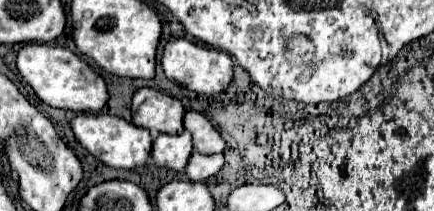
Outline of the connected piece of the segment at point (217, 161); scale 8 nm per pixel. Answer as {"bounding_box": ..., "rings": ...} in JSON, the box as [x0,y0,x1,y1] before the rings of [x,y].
{"bounding_box":[185,153,225,181],"rings":[[[193,153],[189,163],[187,163],[185,175],[189,177],[189,181],[205,181],[205,179],[217,175],[223,165],[225,165],[225,157],[223,155]]]}

